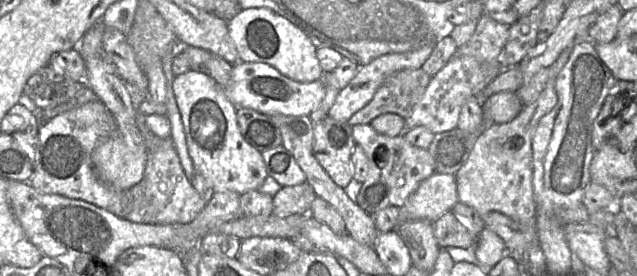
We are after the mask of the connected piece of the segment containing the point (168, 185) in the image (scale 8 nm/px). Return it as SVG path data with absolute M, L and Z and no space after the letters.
M150 134L146 137L145 145L148 149L148 156L143 178L129 190L131 200L133 200L136 205L139 205L139 215L143 218L143 222L136 223L167 225L192 222L205 208L207 203L199 196L185 174L173 141L170 137L159 138Z

